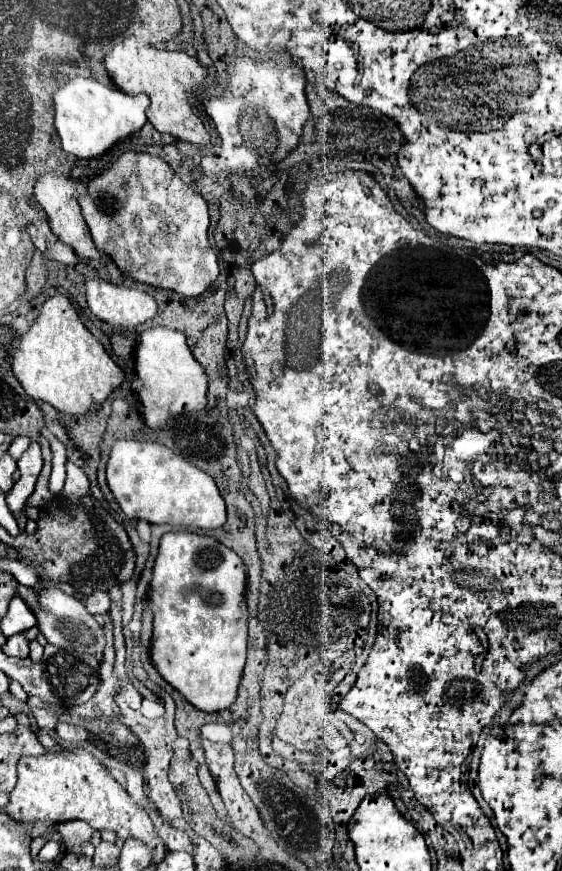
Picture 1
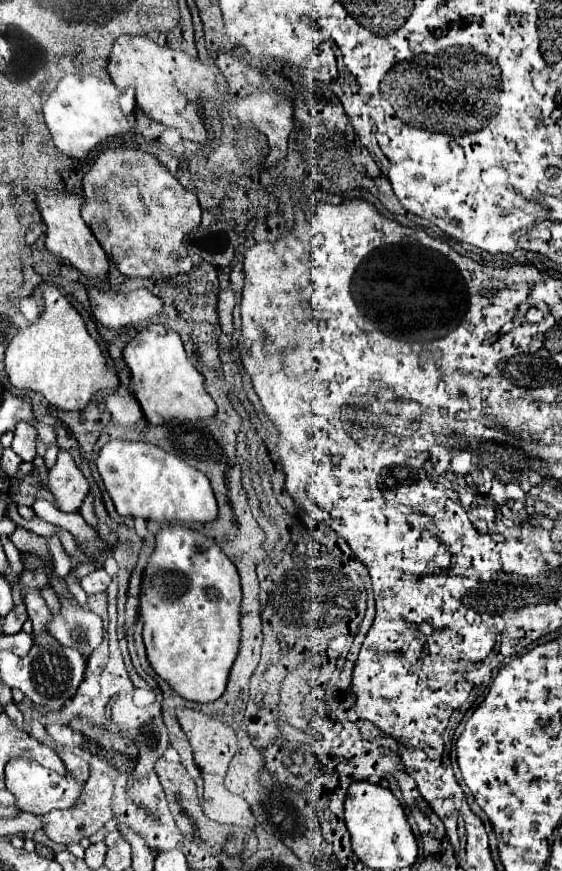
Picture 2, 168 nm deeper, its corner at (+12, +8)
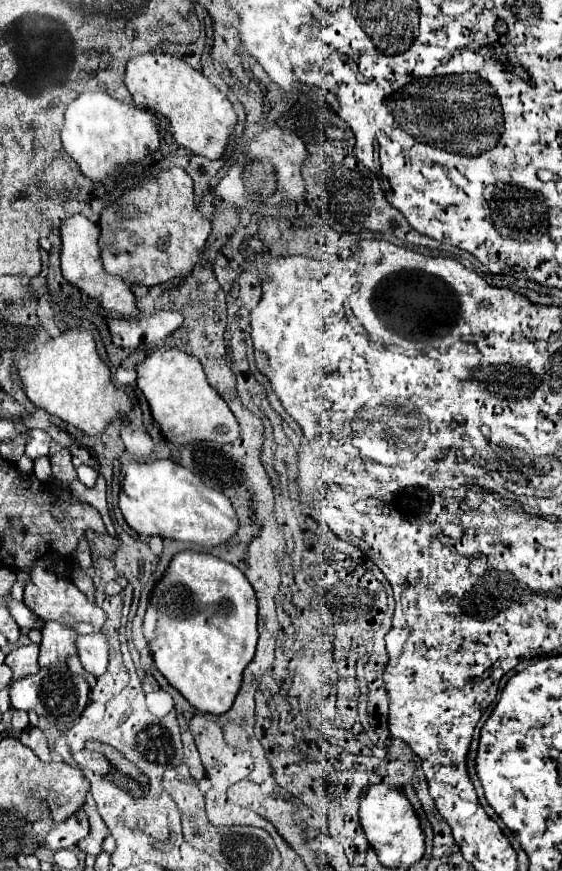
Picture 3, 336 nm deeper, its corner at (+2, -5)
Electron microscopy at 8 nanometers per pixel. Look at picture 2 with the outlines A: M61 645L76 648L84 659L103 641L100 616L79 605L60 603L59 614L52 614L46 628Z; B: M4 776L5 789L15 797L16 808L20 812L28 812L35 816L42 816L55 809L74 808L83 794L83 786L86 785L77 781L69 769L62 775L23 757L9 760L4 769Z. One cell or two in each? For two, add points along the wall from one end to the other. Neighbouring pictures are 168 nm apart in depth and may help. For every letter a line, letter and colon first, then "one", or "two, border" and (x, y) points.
A: one
B: one

